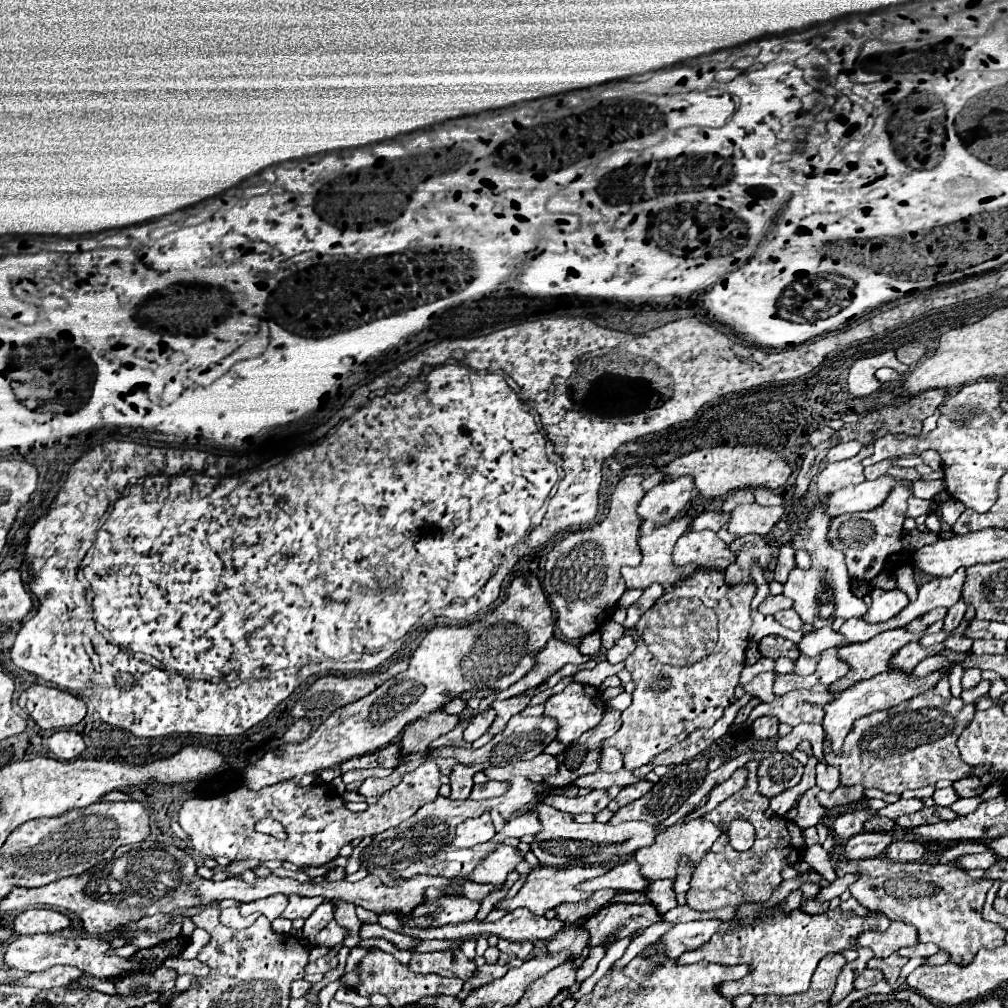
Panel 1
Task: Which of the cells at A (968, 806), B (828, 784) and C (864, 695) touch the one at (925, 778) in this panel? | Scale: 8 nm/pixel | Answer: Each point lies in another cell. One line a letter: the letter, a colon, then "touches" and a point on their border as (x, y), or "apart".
A: apart
B: touches (836, 768)
C: touches (876, 711)

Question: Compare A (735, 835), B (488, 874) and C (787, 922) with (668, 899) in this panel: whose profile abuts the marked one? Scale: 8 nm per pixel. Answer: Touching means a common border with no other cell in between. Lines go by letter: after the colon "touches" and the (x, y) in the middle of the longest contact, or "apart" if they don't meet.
A: apart
B: apart
C: apart

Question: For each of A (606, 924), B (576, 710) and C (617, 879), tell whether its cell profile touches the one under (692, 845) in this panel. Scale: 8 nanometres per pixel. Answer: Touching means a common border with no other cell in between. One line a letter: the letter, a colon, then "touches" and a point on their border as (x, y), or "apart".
A: apart
B: apart
C: touches (640, 871)

